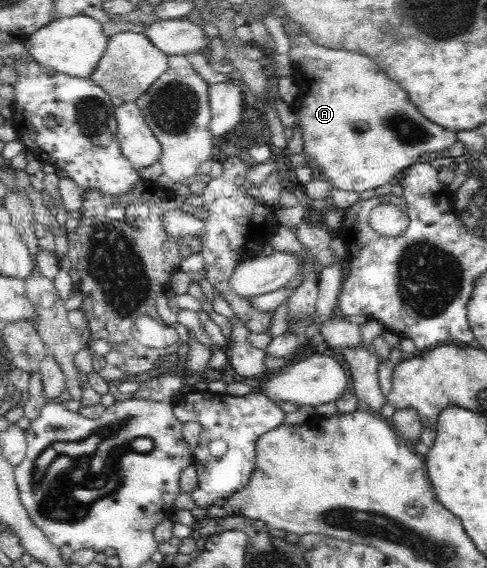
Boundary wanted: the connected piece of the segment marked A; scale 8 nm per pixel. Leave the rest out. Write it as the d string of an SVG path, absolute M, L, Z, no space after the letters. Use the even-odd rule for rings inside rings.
M306 35L299 37L291 42L290 50L287 52L294 64L294 73L292 74L293 81L299 88L299 93L295 95L293 102L289 108L295 113L295 121L290 125L283 125L283 131L286 132L287 138L298 138L301 135L303 141L303 153L307 159L313 161L316 166L317 173L324 179L331 182L335 189L343 189L343 191L367 191L367 189L375 189L381 187L385 183L390 183L395 176L401 175L408 167L415 165L419 161L423 161L423 153L431 154L433 156L442 155L447 151L456 141L458 141L457 134L454 131L445 129L439 124L429 121L418 109L414 103L411 103L410 96L395 82L392 81L385 72L382 71L377 64L377 61L371 59L370 56L359 54L359 52L331 49L315 45L315 42L308 39Z

